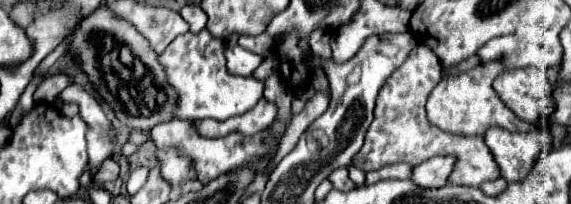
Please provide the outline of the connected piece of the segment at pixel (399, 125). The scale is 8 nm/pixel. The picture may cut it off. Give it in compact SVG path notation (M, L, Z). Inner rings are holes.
M423 43L417 45L409 53L407 61L395 73L391 73L391 77L379 91L375 119L369 127L369 133L365 135L361 151L355 155L355 167L369 173L399 161L415 167L433 155L455 155L459 161L455 173L451 173L451 183L479 187L485 181L495 181L501 177L499 165L495 163L489 147L481 137L451 135L427 121L425 101L433 91L433 87L439 83L439 77L441 77L441 63L433 53L433 49Z

